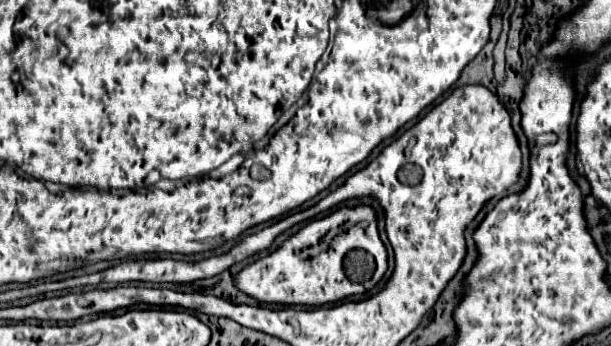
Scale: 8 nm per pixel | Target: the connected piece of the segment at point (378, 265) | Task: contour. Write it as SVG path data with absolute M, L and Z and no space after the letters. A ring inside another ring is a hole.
M369 205L341 207L323 219L307 223L295 235L285 239L277 251L283 257L269 253L267 257L253 261L243 271L239 271L235 275L235 287L259 303L317 307L341 301L351 295L367 293L387 271L387 249L379 239L377 211ZM351 251L361 251L361 255L373 261L373 265L369 265L369 273L357 265L357 269L353 269L353 277L349 277L349 271L343 269L343 257L347 257Z

